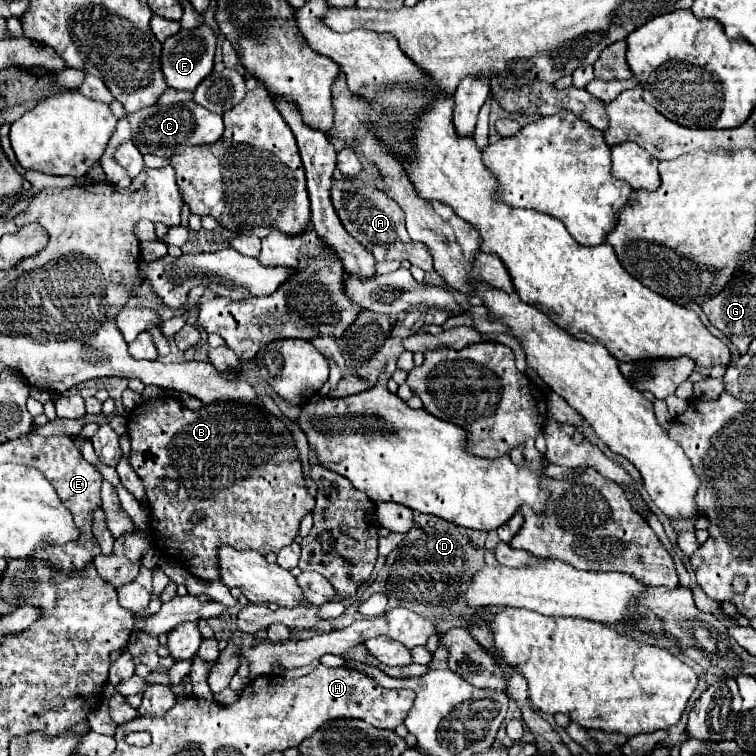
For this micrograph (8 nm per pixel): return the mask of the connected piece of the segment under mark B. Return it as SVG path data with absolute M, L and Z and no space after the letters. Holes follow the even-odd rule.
M158 398L152 404L140 404L132 410L128 436L132 444L130 466L146 488L154 548L160 554L178 558L182 566L200 580L222 582L218 574L220 546L256 550L262 556L270 552L278 554L278 550L294 542L300 520L314 508L314 498L304 486L302 466L292 434L282 420L260 408L226 402L210 404L192 412L174 398ZM194 512L204 512L206 518L195 525L188 522Z

